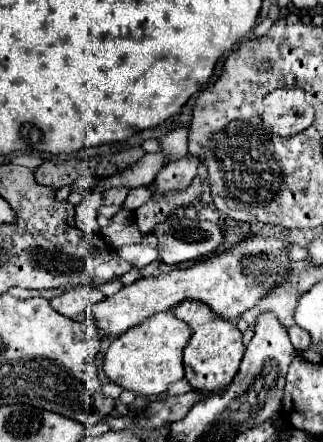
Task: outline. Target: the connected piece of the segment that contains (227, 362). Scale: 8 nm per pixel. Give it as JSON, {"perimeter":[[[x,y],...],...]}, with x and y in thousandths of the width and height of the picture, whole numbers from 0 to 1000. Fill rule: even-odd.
{"perimeter":[[[563,683],[545,692],[539,715],[576,729],[594,747],[594,765],[582,774],[582,787],[570,792],[570,855],[607,887],[687,887],[712,873],[724,860],[743,814],[755,805],[755,783],[749,783],[749,751],[706,724],[669,719],[632,683]]]}

